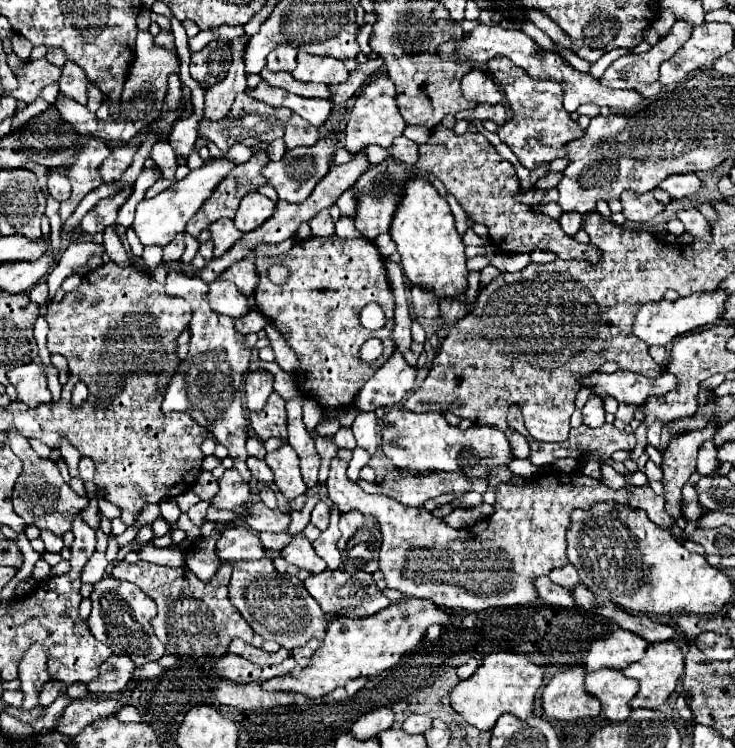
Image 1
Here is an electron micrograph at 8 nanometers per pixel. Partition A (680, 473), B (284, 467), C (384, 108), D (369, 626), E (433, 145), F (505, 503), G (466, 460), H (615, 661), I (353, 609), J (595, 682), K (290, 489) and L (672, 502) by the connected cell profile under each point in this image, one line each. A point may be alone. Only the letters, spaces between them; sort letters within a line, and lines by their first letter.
A L
B K
C
D
E
F
G
H
I
J

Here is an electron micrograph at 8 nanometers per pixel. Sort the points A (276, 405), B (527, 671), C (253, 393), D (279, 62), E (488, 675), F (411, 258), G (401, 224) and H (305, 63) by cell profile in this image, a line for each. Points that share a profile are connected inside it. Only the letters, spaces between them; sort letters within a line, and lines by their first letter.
A
B E
C
D
F G
H

